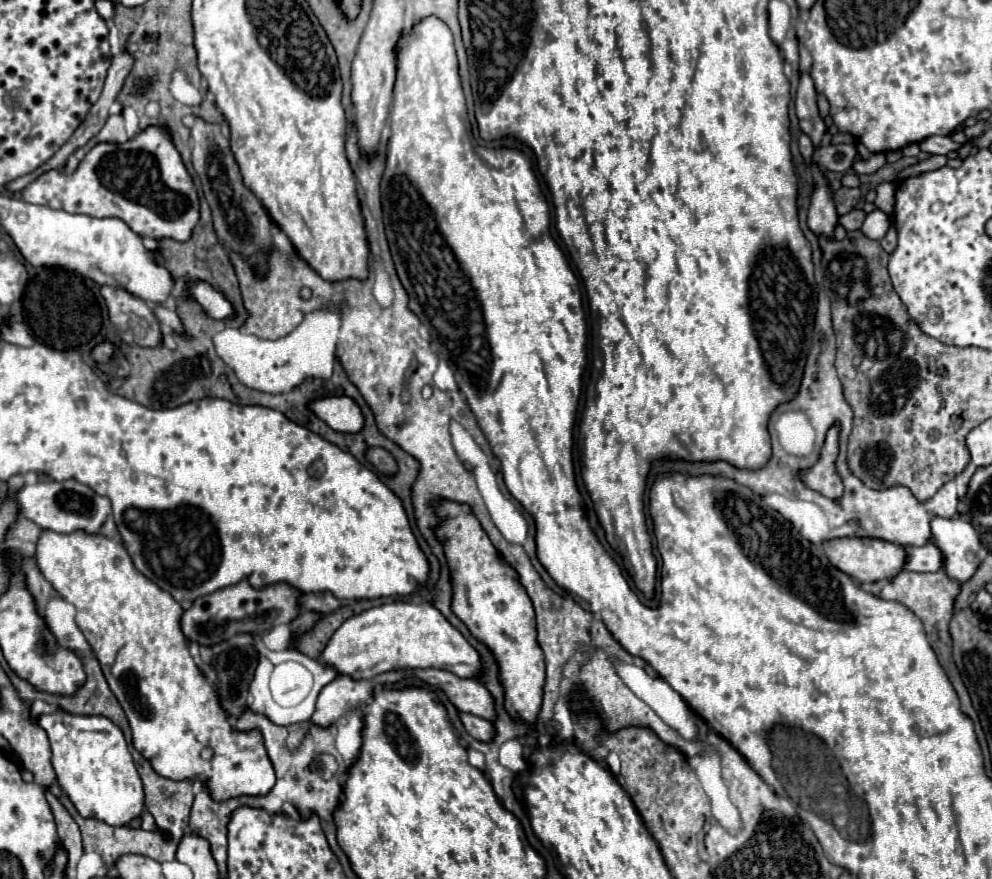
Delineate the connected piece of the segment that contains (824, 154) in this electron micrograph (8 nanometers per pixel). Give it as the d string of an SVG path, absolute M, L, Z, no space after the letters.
M829 145L829 147L815 149L813 163L825 171L845 173L851 169L855 155L857 155L855 145Z

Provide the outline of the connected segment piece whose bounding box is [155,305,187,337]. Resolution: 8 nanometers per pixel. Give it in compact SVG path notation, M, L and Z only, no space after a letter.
M157 305L157 307L155 307L155 315L157 315L157 319L161 321L163 327L169 327L173 333L187 337L185 329L183 329L183 323L181 323L179 315L177 315L173 309L167 309L167 307L163 307L163 305Z

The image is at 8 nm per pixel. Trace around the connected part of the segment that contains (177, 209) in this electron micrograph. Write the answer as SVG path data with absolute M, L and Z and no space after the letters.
M155 125L147 127L145 131L141 131L125 143L97 143L97 147L93 147L85 155L85 159L73 173L67 173L65 167L41 173L33 183L29 183L21 191L21 199L27 203L63 209L67 213L85 213L91 217L119 217L137 235L151 239L169 237L177 241L189 241L195 225L199 223L199 195L193 177L187 171L173 141Z

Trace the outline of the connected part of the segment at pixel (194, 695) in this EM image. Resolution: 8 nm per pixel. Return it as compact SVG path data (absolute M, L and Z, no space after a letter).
M45 529L37 541L35 559L39 571L53 585L53 589L77 609L75 623L91 643L105 679L129 719L133 747L161 777L175 781L187 777L201 779L207 783L211 797L217 801L237 795L263 795L275 785L275 771L259 731L239 733L231 729L225 711L219 707L215 689L207 685L199 667L191 659L187 641L179 627L183 607L167 591L159 589L135 569L119 539L87 533L83 529L69 535Z

